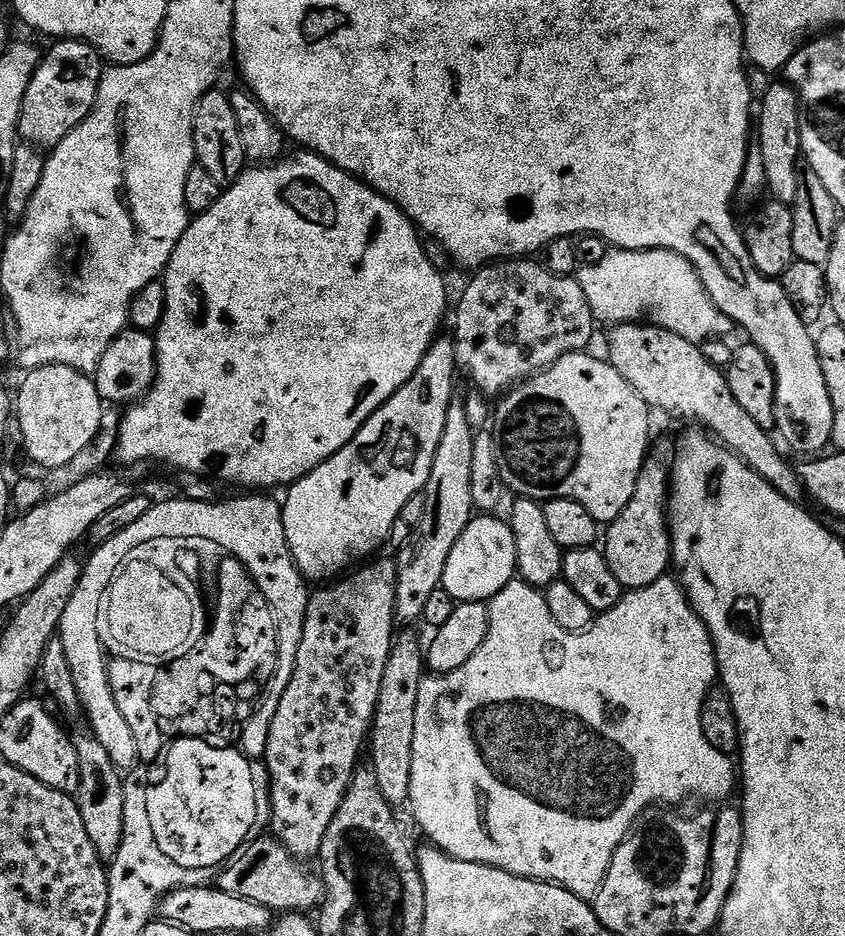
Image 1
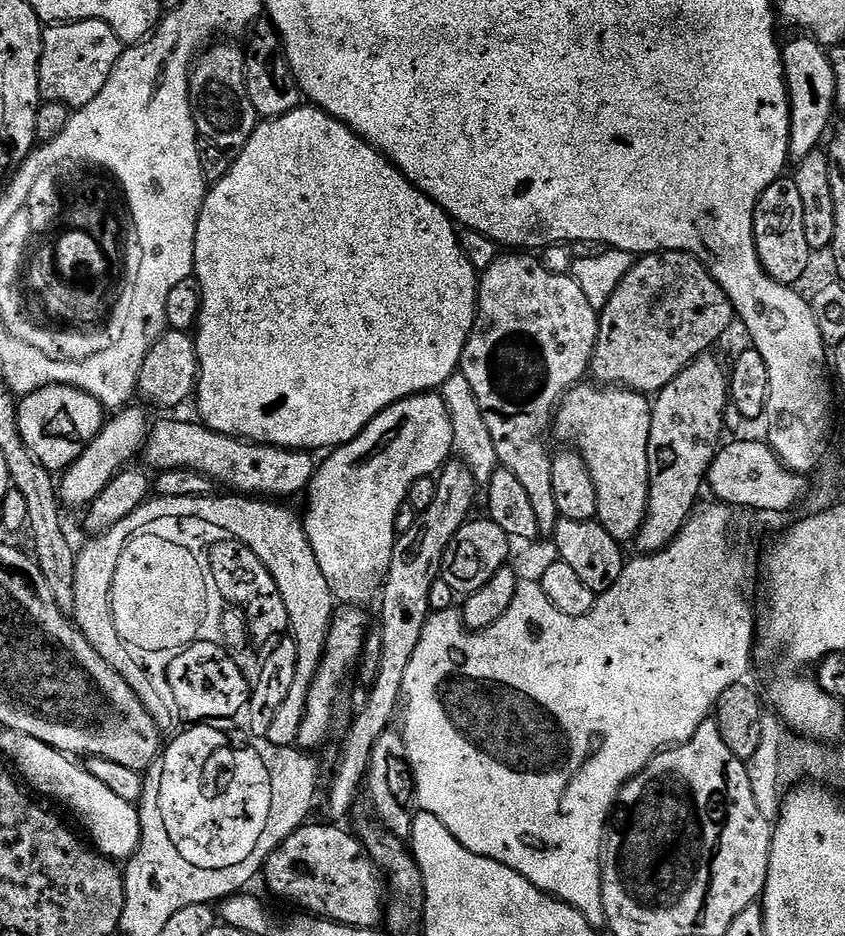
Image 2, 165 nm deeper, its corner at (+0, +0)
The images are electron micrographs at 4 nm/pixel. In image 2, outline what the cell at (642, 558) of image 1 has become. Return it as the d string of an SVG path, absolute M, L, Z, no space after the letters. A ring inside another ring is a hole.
M697 356L672 381L655 393L650 422L650 494L646 518L634 541L637 553L660 552L682 530L698 507L700 487L706 484L708 467L721 447L724 407L729 407L729 373L712 357Z

